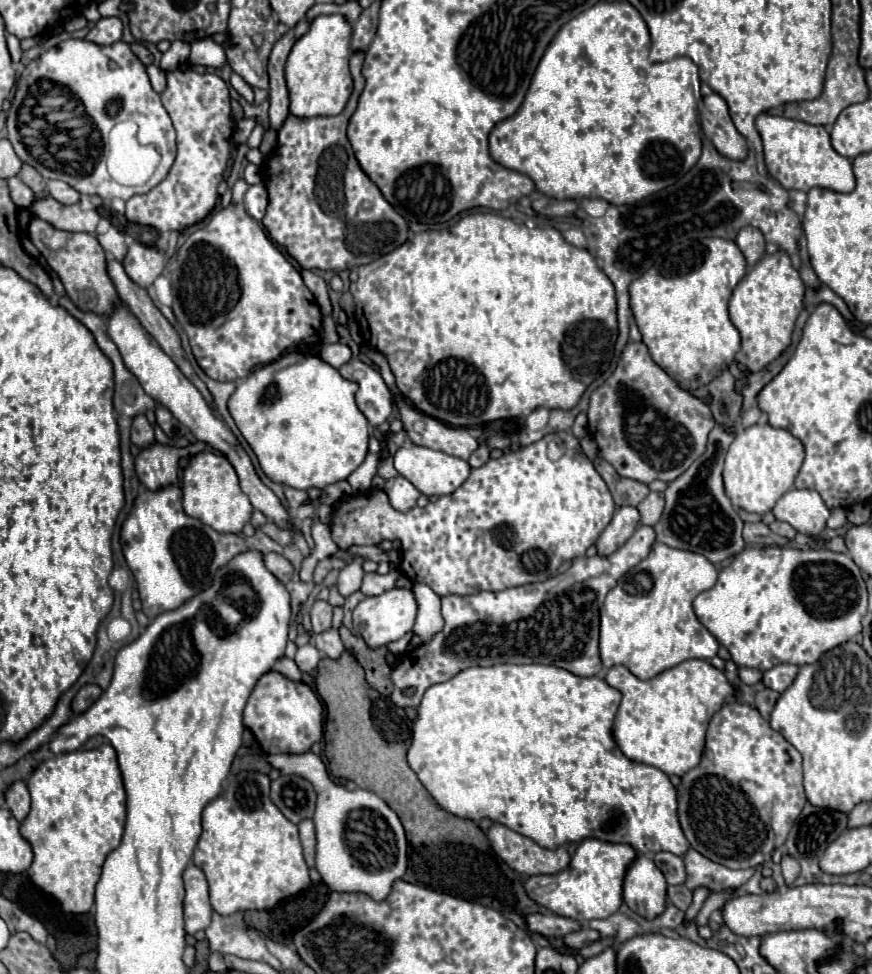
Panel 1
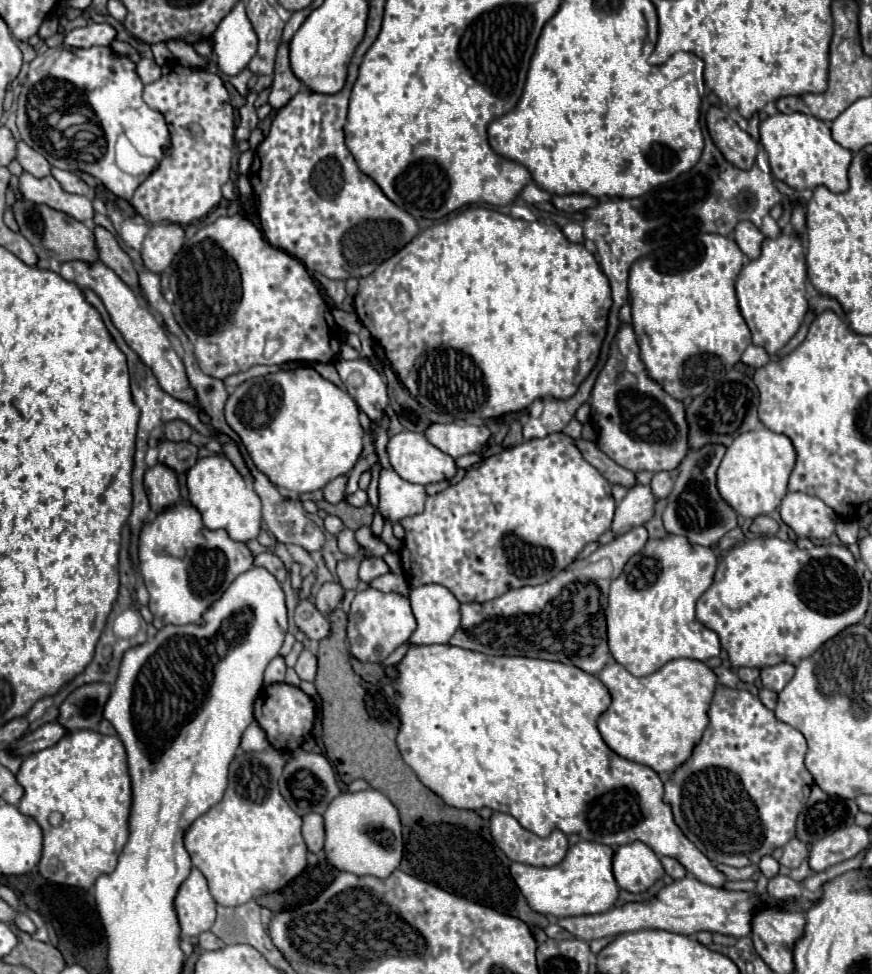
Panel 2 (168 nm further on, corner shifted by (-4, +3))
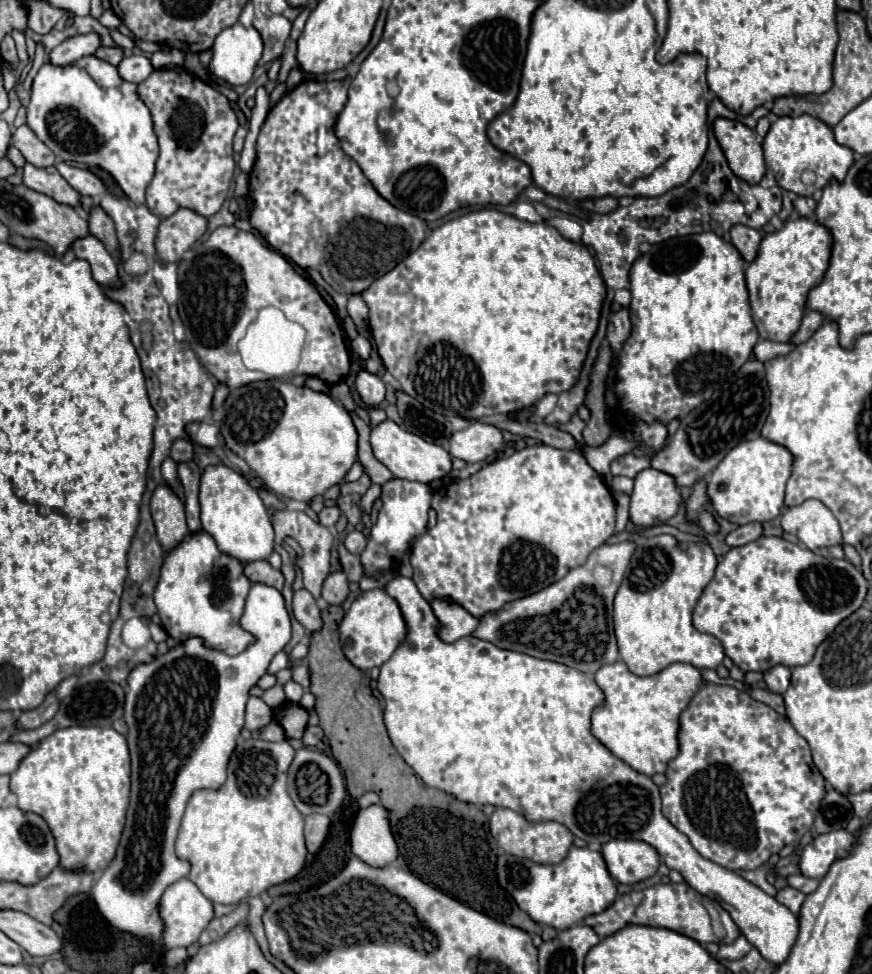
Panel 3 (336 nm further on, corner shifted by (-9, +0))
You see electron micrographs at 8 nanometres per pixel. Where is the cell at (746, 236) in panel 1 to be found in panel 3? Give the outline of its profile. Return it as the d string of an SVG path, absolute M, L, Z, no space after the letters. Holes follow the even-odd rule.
M736 224L732 226L730 230L730 242L732 246L740 252L740 256L746 260L746 262L752 262L752 258L756 258L758 254L758 246L760 246L760 232L754 230L754 228L746 228L742 224Z

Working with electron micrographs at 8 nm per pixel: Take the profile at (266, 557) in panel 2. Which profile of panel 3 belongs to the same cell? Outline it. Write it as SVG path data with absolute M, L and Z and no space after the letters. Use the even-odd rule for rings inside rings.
M260 560L260 562L248 562L244 564L244 574L246 578L256 584L266 584L266 586L272 586L276 590L282 590L282 584L284 584L284 576L280 570L274 570L268 562Z

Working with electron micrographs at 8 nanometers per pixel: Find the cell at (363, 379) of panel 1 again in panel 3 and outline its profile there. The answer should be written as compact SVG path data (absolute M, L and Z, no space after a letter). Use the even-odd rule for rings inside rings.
M360 370L358 378L356 378L356 390L364 404L368 404L368 406L384 404L386 388L384 388L384 382L376 374L370 374L368 370Z

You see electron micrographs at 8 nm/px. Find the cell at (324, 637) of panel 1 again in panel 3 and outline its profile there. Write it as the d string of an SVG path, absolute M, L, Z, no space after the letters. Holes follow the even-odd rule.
M296 590L294 592L294 600L292 600L292 612L296 616L296 620L308 630L308 632L316 632L322 628L322 618L320 618L320 608L316 606L316 600L312 598L312 594L308 594L308 590Z

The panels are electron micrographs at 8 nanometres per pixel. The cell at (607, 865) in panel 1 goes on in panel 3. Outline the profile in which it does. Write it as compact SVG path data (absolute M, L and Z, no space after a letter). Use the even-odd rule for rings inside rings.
M572 846L560 864L536 864L532 860L500 852L494 872L498 886L510 892L520 910L524 910L534 922L556 930L580 924L588 914L598 914L604 906L610 906L616 900L616 882L608 874L602 854L590 848Z

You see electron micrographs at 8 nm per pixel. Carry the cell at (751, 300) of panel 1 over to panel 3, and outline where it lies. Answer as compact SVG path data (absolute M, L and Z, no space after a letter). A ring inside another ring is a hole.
M804 216L788 218L780 230L762 238L758 256L746 268L746 286L760 338L774 342L788 342L792 338L792 334L800 328L808 292L822 282L824 272L828 270L830 252L830 230L818 220Z

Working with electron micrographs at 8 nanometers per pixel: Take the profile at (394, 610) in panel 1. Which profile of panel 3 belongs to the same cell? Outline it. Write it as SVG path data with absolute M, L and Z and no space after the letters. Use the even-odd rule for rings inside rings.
M374 588L368 592L362 592L342 618L340 626L340 644L344 650L344 656L360 670L370 670L374 666L382 666L394 650L404 642L406 638L406 624L402 618L402 612L394 598L386 594L384 588Z

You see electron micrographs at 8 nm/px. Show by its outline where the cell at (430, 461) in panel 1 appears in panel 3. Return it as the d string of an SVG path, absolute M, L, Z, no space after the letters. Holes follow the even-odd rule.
M388 418L372 428L370 444L372 444L376 460L380 460L396 478L402 478L402 480L416 480L416 482L428 484L432 480L446 478L452 470L452 458L442 446L424 442L420 436L408 430L402 430L396 422Z

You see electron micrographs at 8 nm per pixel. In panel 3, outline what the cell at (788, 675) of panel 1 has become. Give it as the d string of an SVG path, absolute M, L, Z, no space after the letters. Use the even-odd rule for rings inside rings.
M772 666L764 672L764 682L776 694L784 694L790 684L790 668L788 666Z

